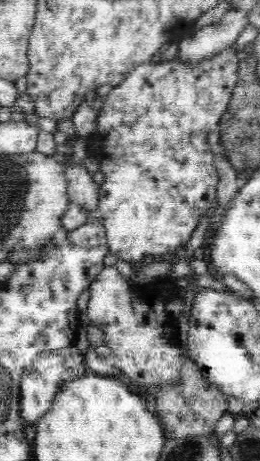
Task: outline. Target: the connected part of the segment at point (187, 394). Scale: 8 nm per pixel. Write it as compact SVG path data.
M186 361L184 367L179 369L179 376L175 382L160 384L154 395L154 412L164 426L165 438L172 439L187 438L190 436L212 435L214 426L223 413L228 413L228 394L214 384L211 384L195 363Z

